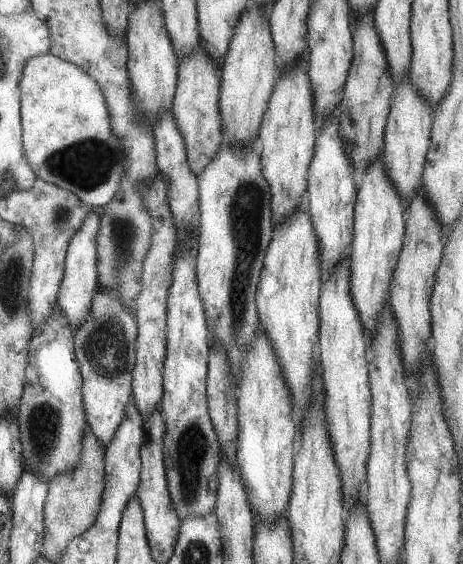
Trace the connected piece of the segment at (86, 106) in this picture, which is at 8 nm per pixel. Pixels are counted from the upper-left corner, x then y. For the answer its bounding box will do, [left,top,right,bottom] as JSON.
[19,53,125,207]

